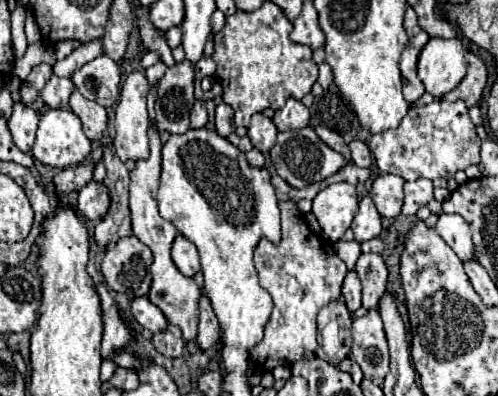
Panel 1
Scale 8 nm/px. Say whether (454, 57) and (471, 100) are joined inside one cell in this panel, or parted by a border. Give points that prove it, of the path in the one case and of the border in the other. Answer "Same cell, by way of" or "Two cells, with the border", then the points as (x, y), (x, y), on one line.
Two cells, with the border (444, 98), (444, 95), (456, 89), (460, 81), (466, 76), (467, 61), (465, 52), (467, 51)

